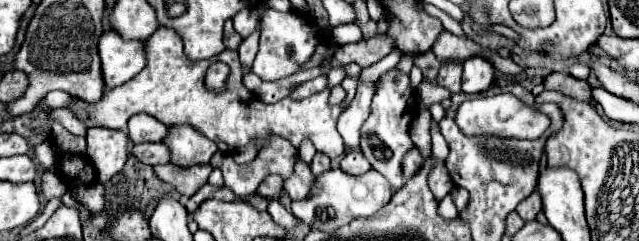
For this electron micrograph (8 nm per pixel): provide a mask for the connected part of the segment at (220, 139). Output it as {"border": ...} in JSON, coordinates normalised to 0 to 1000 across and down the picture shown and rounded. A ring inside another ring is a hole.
{"border":[[[246,116],[236,158],[227,166],[227,224],[230,224],[230,274],[202,340],[192,357],[183,357],[177,373],[164,373],[161,407],[149,432],[133,432],[130,415],[117,415],[108,448],[130,490],[130,506],[142,523],[164,523],[180,539],[196,539],[199,498],[208,473],[227,465],[243,481],[249,506],[268,523],[268,515],[299,515],[311,548],[318,548],[327,581],[333,581],[343,622],[349,631],[368,631],[371,614],[390,598],[393,581],[402,589],[402,606],[412,606],[412,589],[421,581],[424,556],[433,556],[459,606],[468,606],[471,581],[484,573],[493,614],[515,656],[527,656],[540,631],[540,598],[534,556],[527,548],[527,506],[505,506],[505,531],[493,531],[493,506],[452,506],[452,423],[459,407],[446,407],[430,432],[412,432],[396,390],[380,382],[380,307],[377,307],[377,257],[371,207],[349,207],[336,241],[324,257],[299,257],[286,224],[286,174],[280,141],[268,116]],[[333,257],[352,257],[362,282],[358,357],[349,390],[327,382],[318,349],[321,299]]]}

